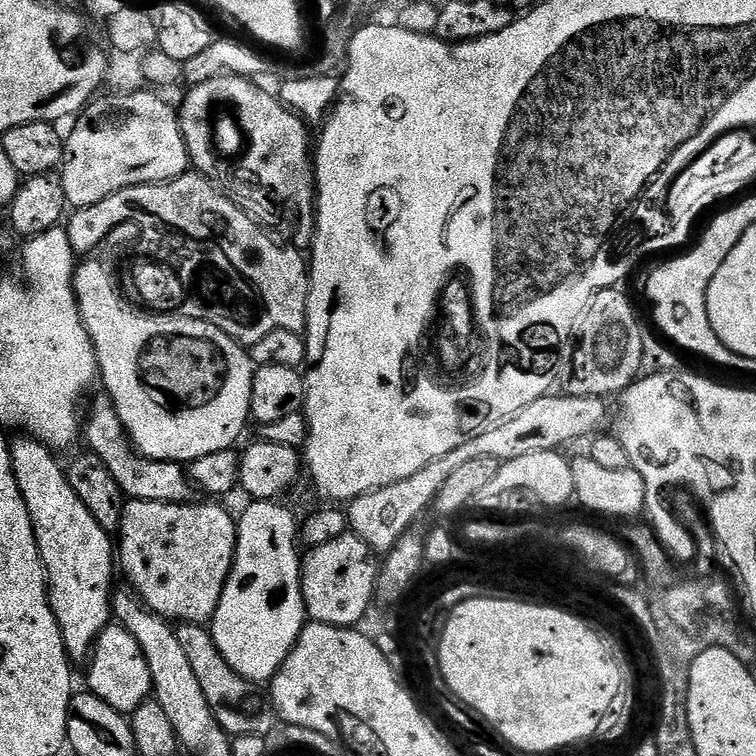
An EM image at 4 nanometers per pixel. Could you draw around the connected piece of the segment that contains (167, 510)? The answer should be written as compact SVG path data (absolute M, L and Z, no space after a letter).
M128 500L124 505L124 513L121 516L120 527L118 529L118 568L124 571L124 576L129 580L131 591L135 592L137 596L139 596L140 601L143 602L145 606L150 609L155 616L161 616L162 619L167 620L169 622L179 622L181 624L201 624L207 625L209 621L211 621L212 616L218 610L218 604L220 599L222 598L222 590L226 586L226 582L228 581L228 575L230 574L230 570L232 569L232 563L236 561L236 526L237 521L234 519L234 516L231 516L230 513L227 512L226 509L223 508L223 503L220 502L208 502L212 504L195 504L195 502L189 502L186 504L167 504L166 502L146 502L145 500Z

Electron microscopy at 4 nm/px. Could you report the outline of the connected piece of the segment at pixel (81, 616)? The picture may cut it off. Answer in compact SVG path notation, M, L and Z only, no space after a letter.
M34 438L23 439L11 441L12 469L32 519L44 573L48 575L48 601L62 630L69 660L87 661L113 619L114 540L71 486L65 465L56 461L57 453Z

